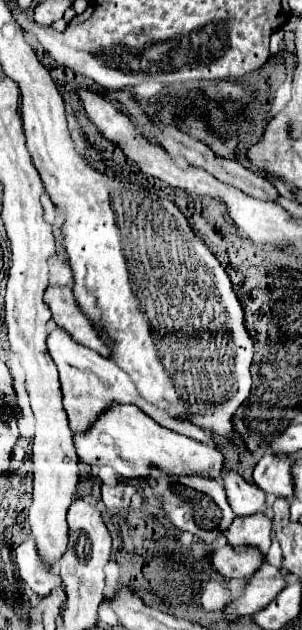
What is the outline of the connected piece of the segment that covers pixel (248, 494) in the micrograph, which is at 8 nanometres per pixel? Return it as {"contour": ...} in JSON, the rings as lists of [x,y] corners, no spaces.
{"contour":[[[223,468],[221,482],[225,486],[229,506],[237,516],[265,512],[265,506],[263,506],[265,494],[259,488],[255,488],[255,484],[249,484],[239,472]]]}

